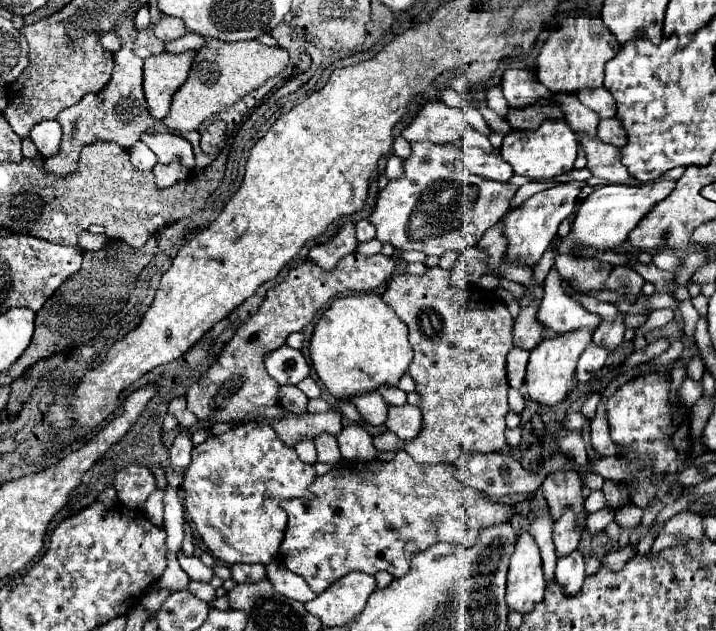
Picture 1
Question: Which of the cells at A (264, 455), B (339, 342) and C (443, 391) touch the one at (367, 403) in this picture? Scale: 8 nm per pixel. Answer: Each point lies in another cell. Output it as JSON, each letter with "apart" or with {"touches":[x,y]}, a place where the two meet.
{"A":"apart","B":{"touches":[361,393]},"C":"apart"}

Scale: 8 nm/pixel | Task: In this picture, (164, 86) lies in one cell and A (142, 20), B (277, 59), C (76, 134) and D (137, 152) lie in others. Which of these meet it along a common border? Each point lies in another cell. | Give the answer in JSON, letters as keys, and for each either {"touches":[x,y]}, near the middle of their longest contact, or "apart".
{"A":"apart","B":{"touches":[179,85]},"C":{"touches":[143,94]},"D":"apart"}

